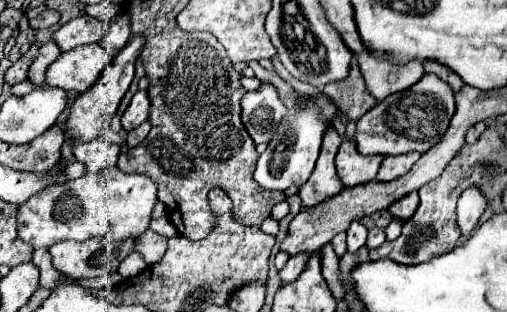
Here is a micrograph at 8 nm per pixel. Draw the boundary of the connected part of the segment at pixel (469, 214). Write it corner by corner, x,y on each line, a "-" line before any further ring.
469,188
461,194
457,204
457,218
459,218
459,228
463,236
469,236
475,230
485,208
487,208
485,198
481,196
481,192
477,192
477,188

